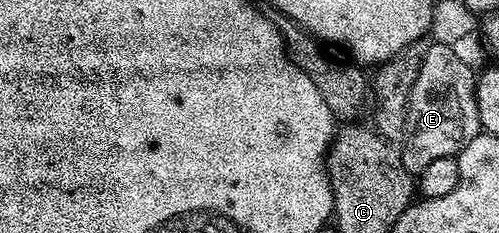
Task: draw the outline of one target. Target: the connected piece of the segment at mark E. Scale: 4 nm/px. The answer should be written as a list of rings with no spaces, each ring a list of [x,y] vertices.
[[[430,43],[428,50],[421,56],[419,78],[415,78],[415,86],[411,86],[409,105],[405,111],[405,139],[401,141],[403,166],[411,174],[420,174],[424,168],[431,166],[431,162],[435,162],[435,158],[456,156],[463,146],[467,146],[467,142],[471,142],[471,138],[482,135],[482,132],[474,69],[469,68],[467,62],[462,62],[448,43]]]

